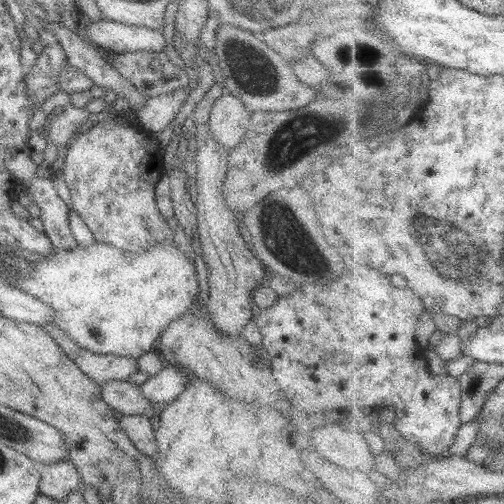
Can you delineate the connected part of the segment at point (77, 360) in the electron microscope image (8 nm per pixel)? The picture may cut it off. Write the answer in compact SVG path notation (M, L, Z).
M55 324L39 327L53 338L53 341L79 367L81 372L98 385L109 380L129 381L129 376L137 372L137 361L134 358L89 352L77 346L65 332L55 327Z

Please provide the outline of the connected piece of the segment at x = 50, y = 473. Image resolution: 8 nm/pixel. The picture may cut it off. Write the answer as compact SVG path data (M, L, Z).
M69 461L41 465L38 491L54 501L65 501L73 491L80 490L81 480Z

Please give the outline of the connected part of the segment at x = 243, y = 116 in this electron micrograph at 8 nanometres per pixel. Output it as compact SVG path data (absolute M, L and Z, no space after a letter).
M221 94L208 114L209 130L215 142L227 150L236 148L245 134L250 114L237 96Z

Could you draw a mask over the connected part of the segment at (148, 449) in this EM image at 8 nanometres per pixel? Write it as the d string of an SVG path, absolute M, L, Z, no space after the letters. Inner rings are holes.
M123 415L118 420L119 428L131 440L133 447L145 458L151 460L157 457L157 446L154 431L151 428L148 415Z

